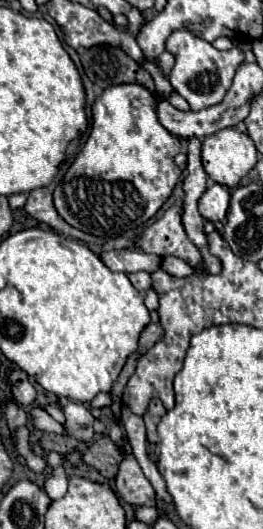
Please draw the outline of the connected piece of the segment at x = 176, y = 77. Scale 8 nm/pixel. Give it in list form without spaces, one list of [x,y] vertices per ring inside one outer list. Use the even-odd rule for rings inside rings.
[[[178,30],[166,40],[166,50],[170,50],[176,58],[176,64],[168,76],[172,88],[180,88],[180,94],[186,94],[186,102],[190,104],[192,112],[198,112],[202,108],[220,104],[226,90],[232,84],[236,68],[244,62],[244,52],[236,46],[232,50],[220,52],[210,42],[198,38],[192,32]]]

